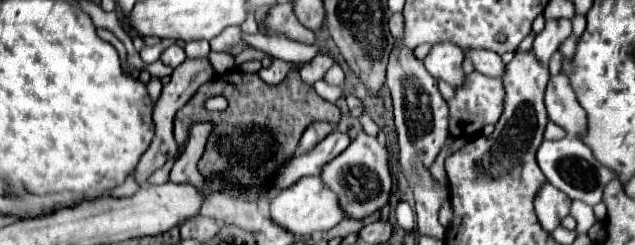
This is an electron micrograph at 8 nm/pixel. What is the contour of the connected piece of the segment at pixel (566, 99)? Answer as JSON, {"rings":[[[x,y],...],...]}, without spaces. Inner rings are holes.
{"rings":[[[564,73],[550,77],[546,89],[546,109],[550,121],[562,125],[568,135],[578,137],[586,129],[586,113],[576,101],[572,87],[568,87],[568,77]]]}

